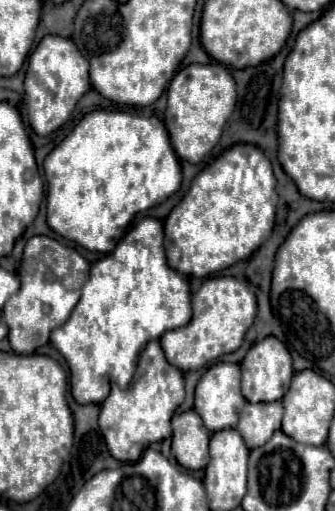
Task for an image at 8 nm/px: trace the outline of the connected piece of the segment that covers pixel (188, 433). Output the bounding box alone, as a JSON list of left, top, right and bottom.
[173,410,209,470]

